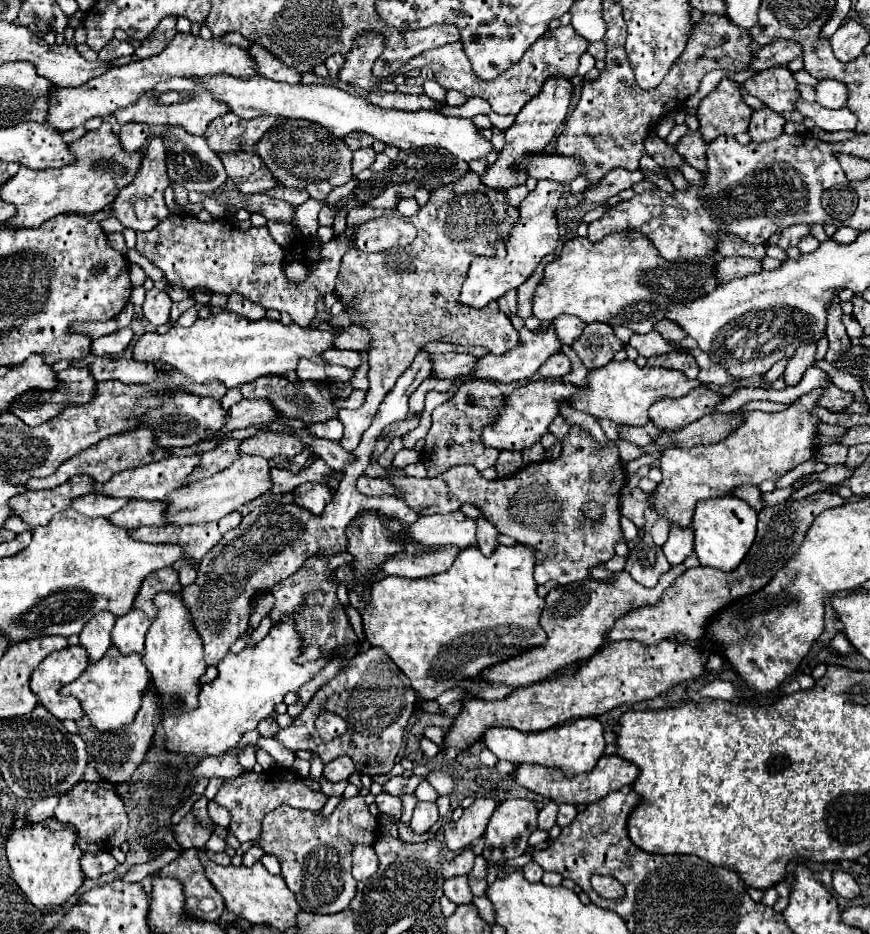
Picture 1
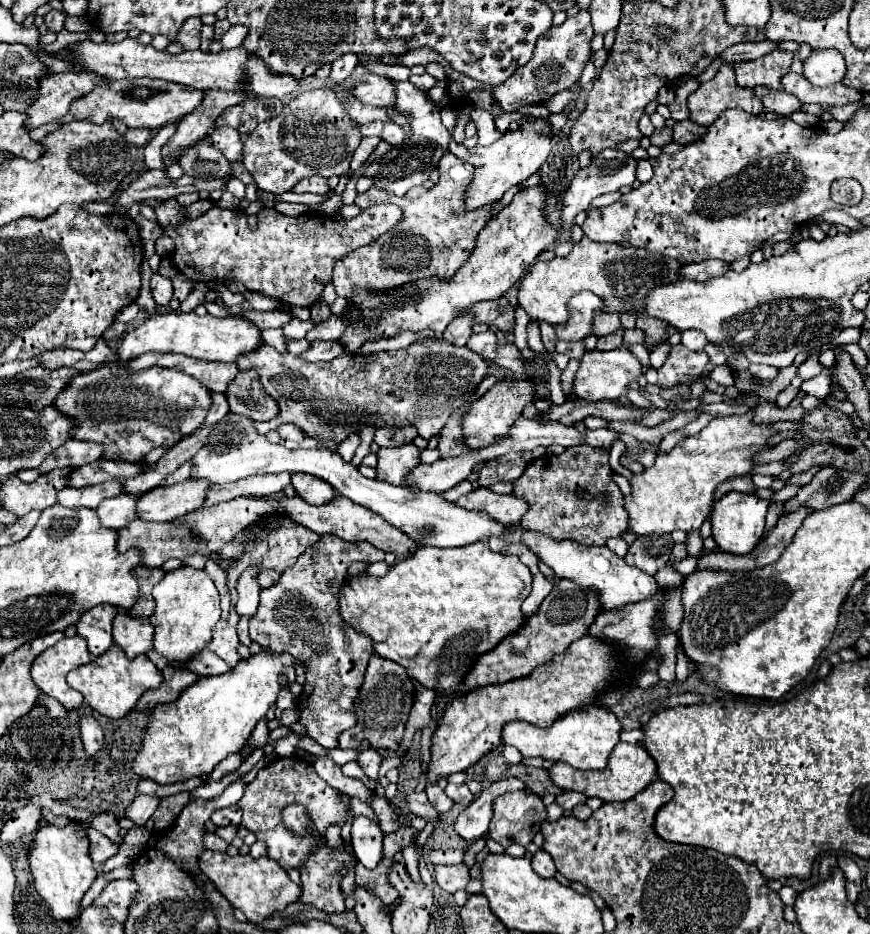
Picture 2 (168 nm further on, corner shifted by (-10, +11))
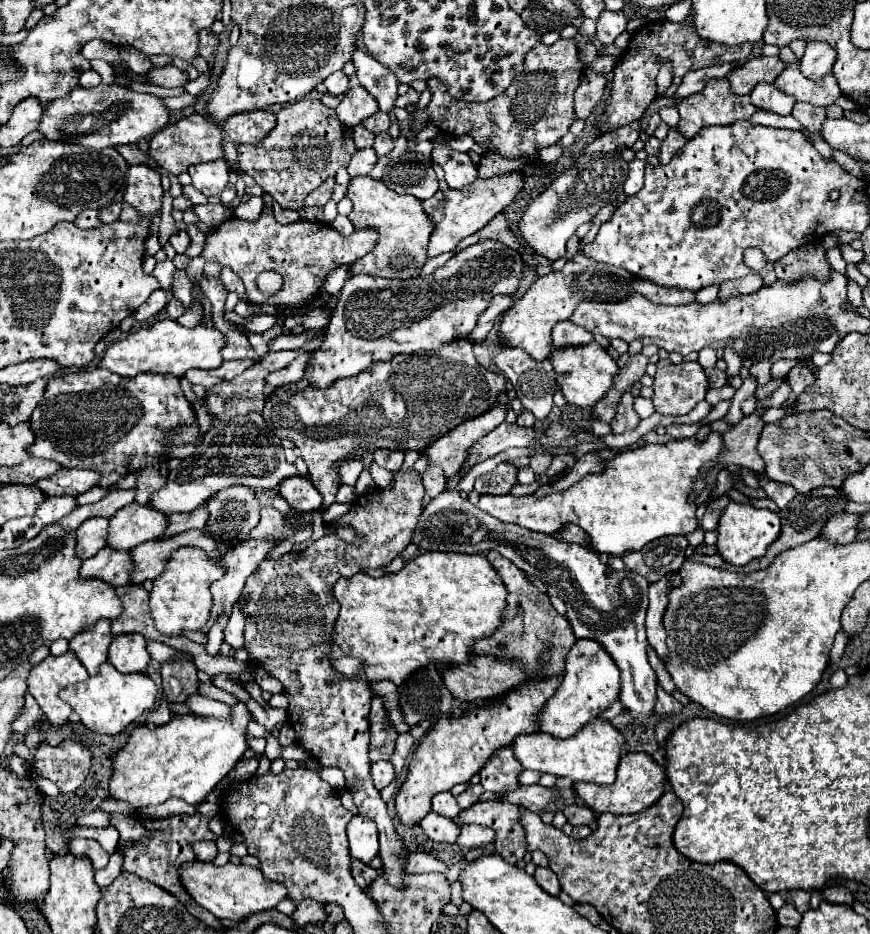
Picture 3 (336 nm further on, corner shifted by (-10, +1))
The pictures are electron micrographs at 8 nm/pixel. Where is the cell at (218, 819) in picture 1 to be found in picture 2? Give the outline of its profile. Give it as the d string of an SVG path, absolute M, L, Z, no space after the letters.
M229 805L229 807L217 809L211 815L211 821L217 827L223 827L223 825L239 825L241 823L241 809L239 809L239 805Z

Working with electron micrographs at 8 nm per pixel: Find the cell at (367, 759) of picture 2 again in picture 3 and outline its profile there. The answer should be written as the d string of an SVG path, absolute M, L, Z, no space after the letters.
M377 761L377 763L371 765L371 777L373 777L375 787L383 789L393 781L395 769L393 769L393 765L389 761Z

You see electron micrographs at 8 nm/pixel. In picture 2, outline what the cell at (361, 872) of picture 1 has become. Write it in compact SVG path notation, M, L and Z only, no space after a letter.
M355 817L351 827L351 845L355 857L367 867L375 869L383 859L383 831L367 817Z

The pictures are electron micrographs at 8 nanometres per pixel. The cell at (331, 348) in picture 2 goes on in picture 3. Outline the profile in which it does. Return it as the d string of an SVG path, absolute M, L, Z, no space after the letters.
M301 355L299 359L291 361L285 369L269 373L267 375L267 385L279 387L279 385L285 385L285 383L293 383L295 379L299 379L299 375L303 375L303 365L307 365L307 355Z

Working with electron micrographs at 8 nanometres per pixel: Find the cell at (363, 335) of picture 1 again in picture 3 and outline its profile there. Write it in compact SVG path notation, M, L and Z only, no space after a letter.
M303 331L299 335L279 335L275 339L269 341L269 351L283 351L283 349L295 349L295 347L301 347L303 343L307 343L313 335L319 335L319 331Z

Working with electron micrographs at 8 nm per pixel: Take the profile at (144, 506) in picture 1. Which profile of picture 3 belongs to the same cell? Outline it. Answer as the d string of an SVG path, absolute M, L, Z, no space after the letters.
M87 519L77 531L75 531L75 555L85 561L93 557L97 551L105 547L107 537L107 519Z

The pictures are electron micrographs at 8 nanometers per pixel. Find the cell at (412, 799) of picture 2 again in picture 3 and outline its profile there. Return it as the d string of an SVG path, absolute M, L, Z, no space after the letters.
M431 811L419 825L421 825L423 833L431 841L437 841L437 843L455 843L457 837L459 837L459 831L461 831L459 825L455 825L453 819L441 817L435 811Z

